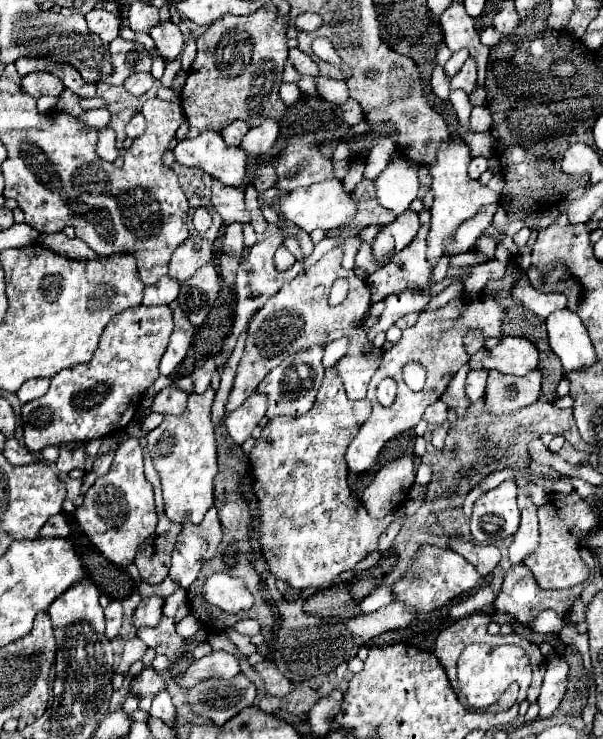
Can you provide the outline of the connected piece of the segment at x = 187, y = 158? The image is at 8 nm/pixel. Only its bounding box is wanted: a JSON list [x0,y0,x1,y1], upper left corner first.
[174,131,248,187]

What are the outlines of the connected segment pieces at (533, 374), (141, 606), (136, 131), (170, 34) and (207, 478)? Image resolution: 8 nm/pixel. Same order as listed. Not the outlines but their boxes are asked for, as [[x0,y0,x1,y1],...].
[[486,369,540,415],[132,597,164,629],[126,113,144,137],[150,21,184,61],[146,389,218,525]]

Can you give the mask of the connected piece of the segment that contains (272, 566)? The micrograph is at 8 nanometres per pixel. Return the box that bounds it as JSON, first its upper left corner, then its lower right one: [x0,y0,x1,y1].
[250,367,404,589]

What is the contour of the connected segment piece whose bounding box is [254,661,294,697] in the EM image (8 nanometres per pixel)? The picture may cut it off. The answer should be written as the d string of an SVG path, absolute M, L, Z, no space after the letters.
M272 661L256 663L254 669L256 669L258 675L262 677L266 691L268 691L270 695L274 695L274 697L284 697L284 695L294 687L294 683L288 681L288 679L274 667Z

